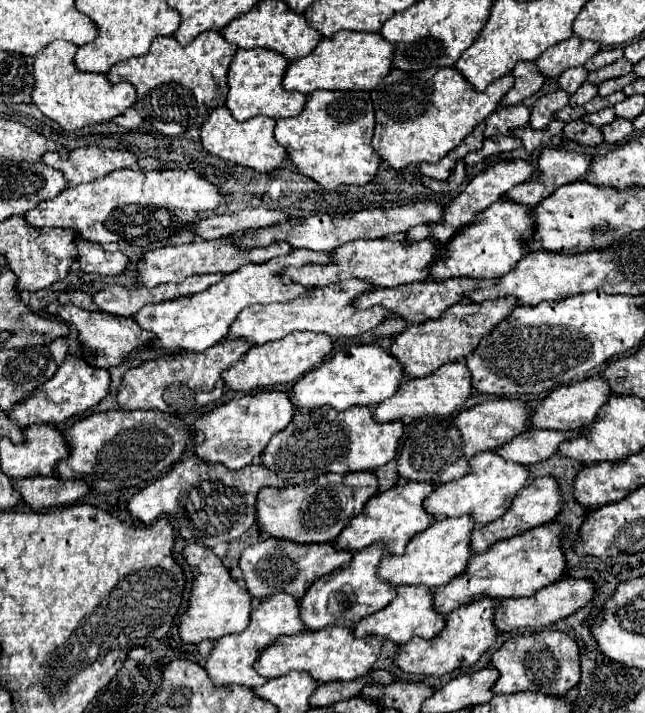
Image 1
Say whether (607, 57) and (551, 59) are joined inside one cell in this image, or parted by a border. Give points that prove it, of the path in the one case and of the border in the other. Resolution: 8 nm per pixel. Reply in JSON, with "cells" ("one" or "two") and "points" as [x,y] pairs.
{"cells":"two","points":[[584,67],[584,64],[588,60],[590,60],[590,58],[593,58],[601,49]]}

